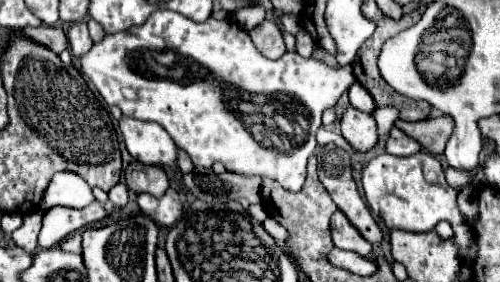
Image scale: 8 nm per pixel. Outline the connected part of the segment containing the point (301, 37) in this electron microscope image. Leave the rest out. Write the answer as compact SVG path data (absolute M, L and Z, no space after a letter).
M301 29L296 35L296 52L304 58L308 58L312 55L313 49L315 47L315 42L310 36L310 34Z

